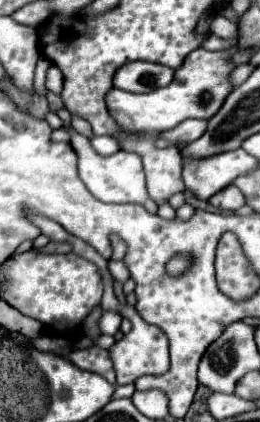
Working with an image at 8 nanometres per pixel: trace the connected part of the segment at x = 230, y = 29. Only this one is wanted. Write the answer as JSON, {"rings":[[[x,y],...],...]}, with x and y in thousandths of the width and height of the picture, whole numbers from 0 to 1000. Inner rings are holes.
{"rings":[[[823,38],[815,57],[808,57],[808,76],[831,81],[831,85],[846,85],[846,90],[900,90],[915,81],[915,66],[877,43]]]}

